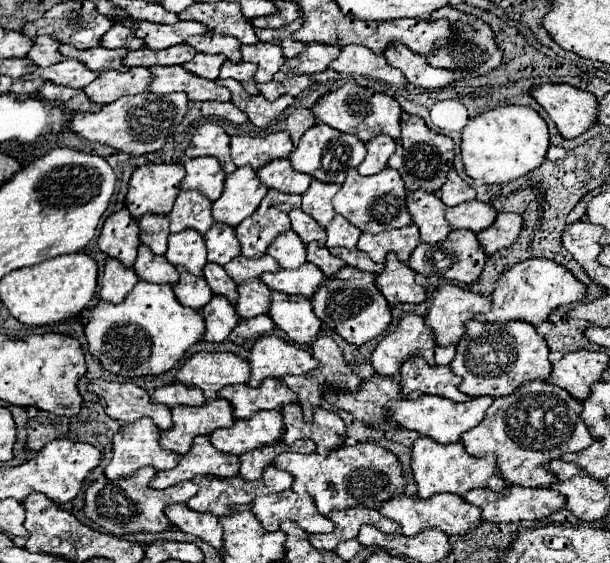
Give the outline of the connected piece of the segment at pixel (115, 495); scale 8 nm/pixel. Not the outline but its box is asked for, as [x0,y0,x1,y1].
[84,468,198,536]

